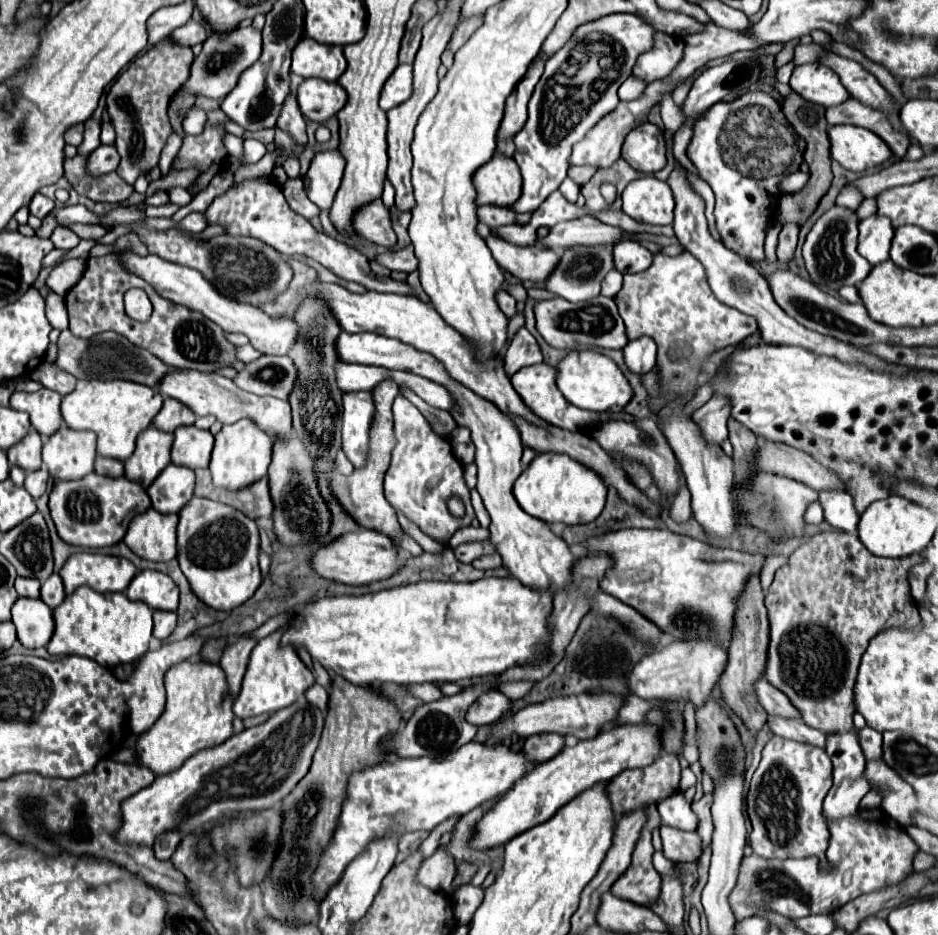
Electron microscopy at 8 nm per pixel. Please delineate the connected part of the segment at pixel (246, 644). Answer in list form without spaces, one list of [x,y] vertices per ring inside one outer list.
[[[240,638],[236,644],[232,644],[230,648],[224,650],[224,656],[220,660],[222,670],[226,672],[226,682],[228,682],[228,696],[236,698],[236,694],[240,692],[240,684],[246,672],[246,664],[250,658],[252,648],[256,646],[256,640],[248,640],[248,638]]]

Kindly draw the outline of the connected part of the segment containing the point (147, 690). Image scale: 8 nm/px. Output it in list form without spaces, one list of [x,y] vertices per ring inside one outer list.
[[[188,636],[180,642],[170,642],[170,644],[164,644],[160,650],[156,652],[146,652],[146,656],[136,664],[134,672],[130,674],[128,682],[130,682],[130,694],[126,698],[126,706],[130,710],[130,716],[128,716],[128,728],[132,734],[142,734],[146,732],[146,728],[150,728],[158,716],[162,714],[162,708],[164,708],[164,702],[166,702],[166,696],[164,696],[164,672],[168,668],[172,668],[174,664],[178,662],[184,662],[186,658],[194,658],[198,656],[200,648],[202,648],[204,640],[202,638],[196,638],[196,636]]]

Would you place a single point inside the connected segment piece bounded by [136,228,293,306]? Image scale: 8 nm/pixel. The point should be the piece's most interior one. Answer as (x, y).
(245, 268)

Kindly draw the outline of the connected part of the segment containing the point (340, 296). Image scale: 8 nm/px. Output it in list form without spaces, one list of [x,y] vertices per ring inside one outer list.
[[[308,282],[306,286],[300,288],[300,294],[296,298],[296,310],[298,306],[306,300],[306,298],[316,298],[320,300],[330,314],[338,320],[340,328],[346,332],[378,332],[390,338],[398,338],[404,344],[410,344],[414,348],[418,348],[420,352],[428,352],[434,358],[438,358],[444,368],[448,370],[448,374],[460,382],[462,386],[470,388],[474,394],[490,400],[492,404],[496,404],[504,414],[518,414],[524,416],[526,420],[530,420],[532,424],[538,426],[546,426],[544,420],[536,418],[522,402],[522,398],[516,394],[516,390],[512,388],[504,368],[502,368],[502,358],[500,360],[488,360],[484,364],[478,364],[472,356],[472,350],[468,348],[468,342],[452,328],[448,326],[442,316],[434,310],[432,304],[422,302],[414,296],[404,296],[404,294],[384,294],[384,292],[374,292],[374,290],[366,290],[364,294],[354,294],[348,292],[346,288],[338,286],[338,284],[328,284],[328,282]]]

